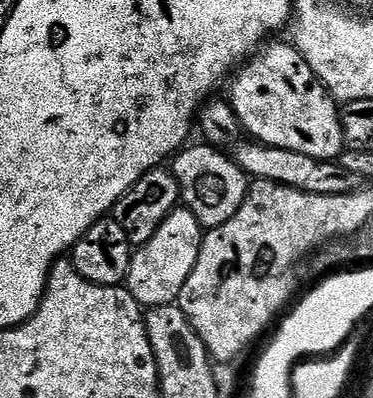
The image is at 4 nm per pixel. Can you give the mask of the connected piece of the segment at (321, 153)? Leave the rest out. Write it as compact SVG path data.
M268 41L234 72L231 83L231 95L229 94L229 102L231 108L235 111L239 118L239 124L243 127L244 132L254 142L264 143L266 147L276 147L277 149L293 149L293 153L305 153L305 157L317 157L318 159L333 159L338 160L339 156L343 154L345 150L345 144L343 141L343 130L341 129L341 121L339 120L339 108L340 104L336 100L331 98L331 95L327 92L327 88L323 86L323 83L313 73L313 69L305 61L305 57L299 52L294 45L290 42L287 43L275 43L276 41Z

